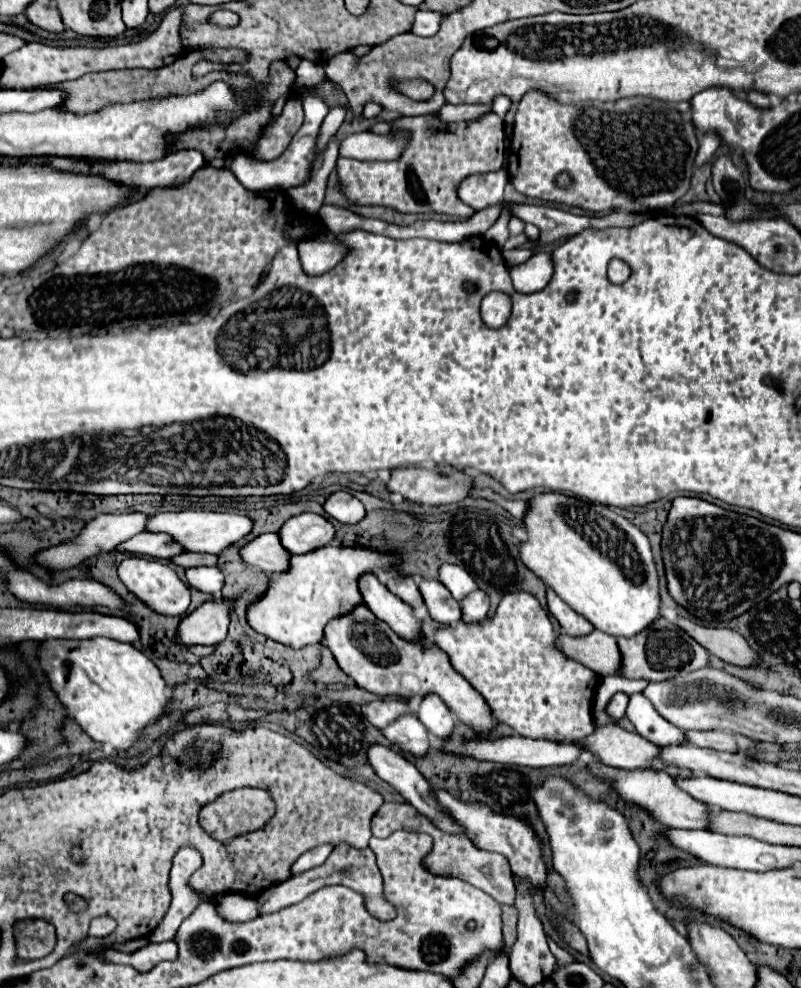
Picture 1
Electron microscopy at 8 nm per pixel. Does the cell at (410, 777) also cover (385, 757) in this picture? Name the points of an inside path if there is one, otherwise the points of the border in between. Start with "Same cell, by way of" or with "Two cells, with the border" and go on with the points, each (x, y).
Same cell, by way of (407, 774)

